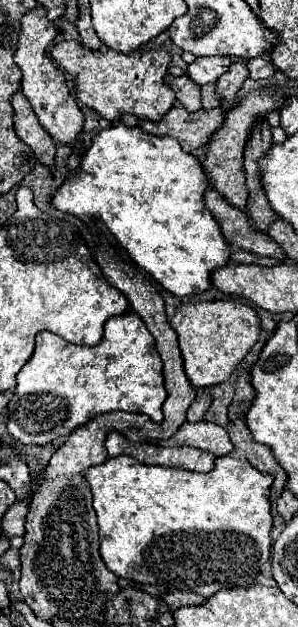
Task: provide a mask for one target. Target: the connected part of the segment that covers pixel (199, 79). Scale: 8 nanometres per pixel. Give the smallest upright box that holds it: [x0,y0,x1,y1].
[188,58,230,84]

